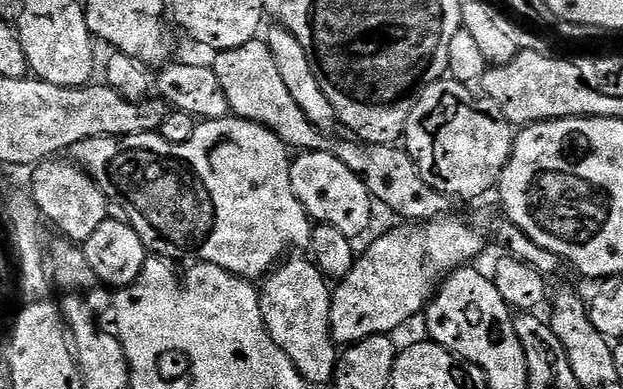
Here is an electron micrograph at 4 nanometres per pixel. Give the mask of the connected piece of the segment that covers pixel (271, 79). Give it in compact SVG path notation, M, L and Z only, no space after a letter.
M256 39L236 49L216 52L214 57L215 74L217 79L221 79L221 88L225 90L225 99L229 99L229 107L234 116L271 129L282 139L288 150L333 154L347 164L349 171L363 180L372 198L380 206L383 204L385 208L392 209L404 222L432 221L452 212L452 198L425 183L417 163L408 155L406 148L398 144L369 145L355 139L338 141L335 137L327 137L331 135L309 123L305 111L297 107L293 95L289 95L289 90L285 88L285 82L277 71L277 63L273 63L273 55L262 40Z

